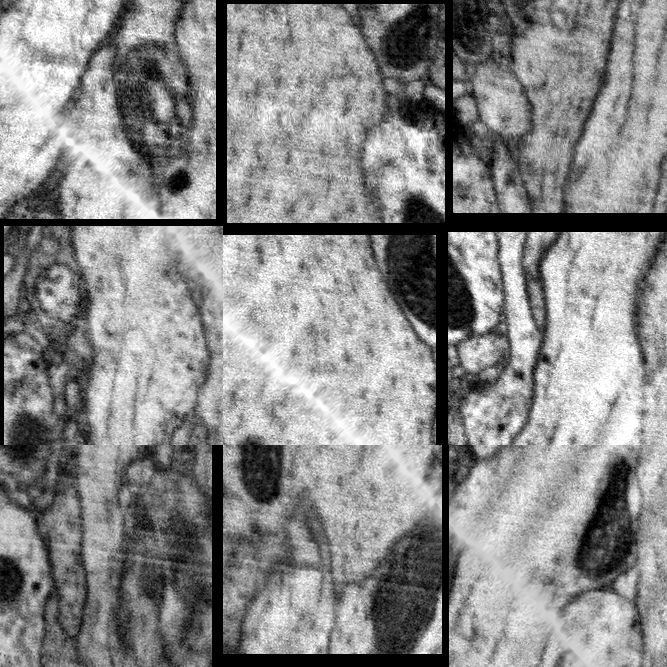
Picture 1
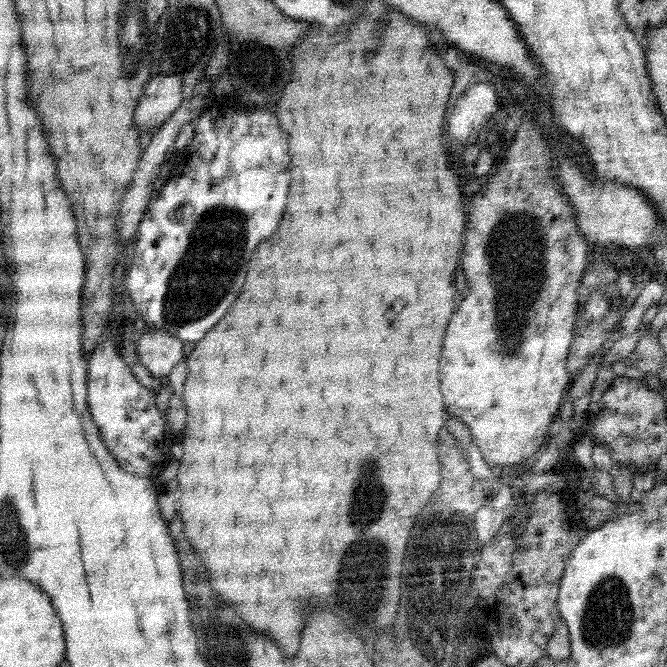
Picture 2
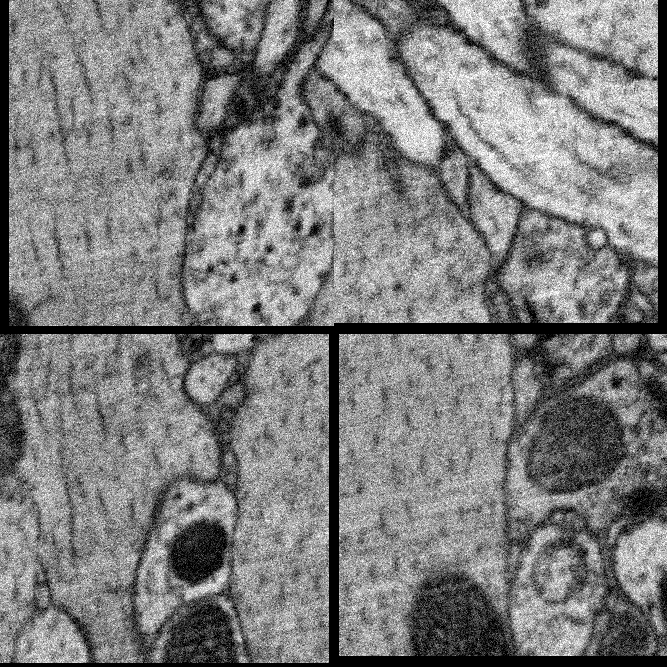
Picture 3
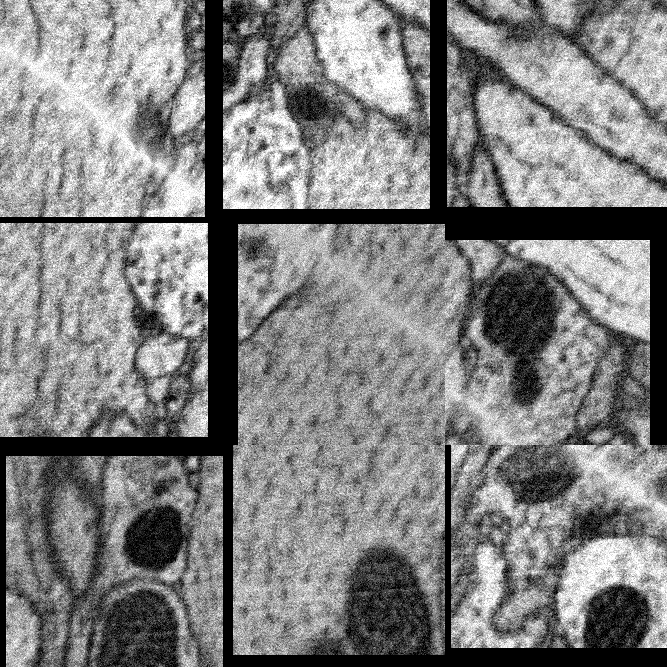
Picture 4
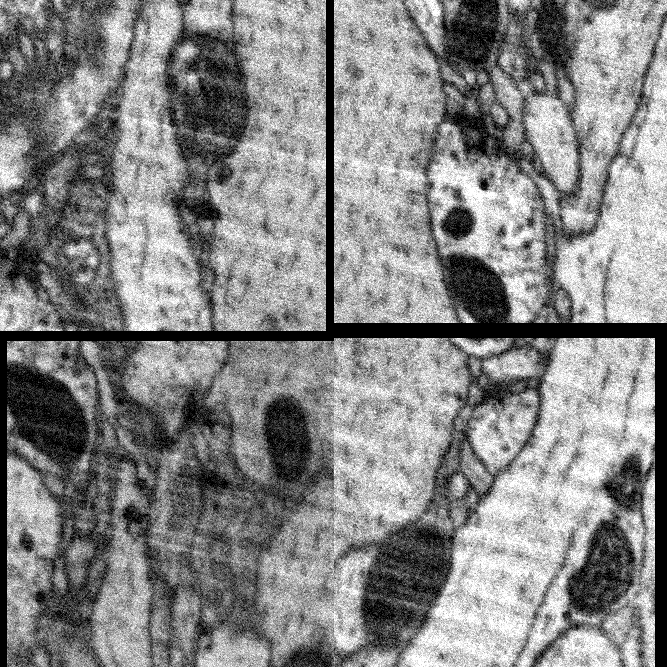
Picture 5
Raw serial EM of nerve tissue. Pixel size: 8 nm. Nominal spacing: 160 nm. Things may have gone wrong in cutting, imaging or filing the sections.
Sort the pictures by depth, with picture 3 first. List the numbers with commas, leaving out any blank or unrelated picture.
3, 4, 2, 1, 5

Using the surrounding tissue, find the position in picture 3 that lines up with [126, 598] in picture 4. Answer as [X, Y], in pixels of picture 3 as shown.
[178, 610]

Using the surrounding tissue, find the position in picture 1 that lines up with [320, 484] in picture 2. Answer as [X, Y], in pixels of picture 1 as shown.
[308, 465]

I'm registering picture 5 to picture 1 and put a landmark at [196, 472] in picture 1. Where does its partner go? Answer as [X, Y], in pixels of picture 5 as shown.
[226, 462]

